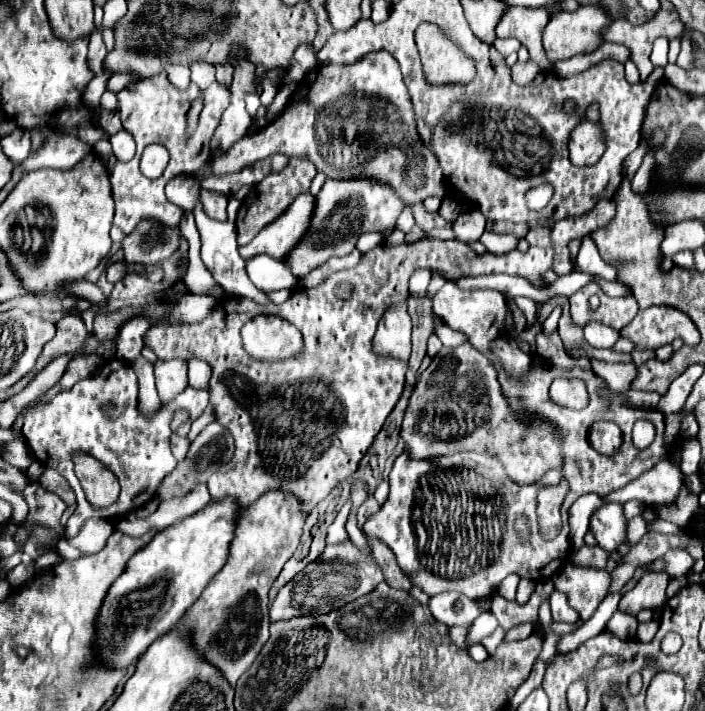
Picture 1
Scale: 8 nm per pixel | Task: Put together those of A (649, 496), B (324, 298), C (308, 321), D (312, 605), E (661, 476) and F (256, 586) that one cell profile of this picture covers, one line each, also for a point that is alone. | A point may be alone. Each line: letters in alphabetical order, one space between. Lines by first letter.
A E
B C
D
F

